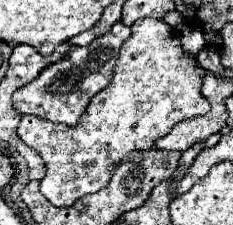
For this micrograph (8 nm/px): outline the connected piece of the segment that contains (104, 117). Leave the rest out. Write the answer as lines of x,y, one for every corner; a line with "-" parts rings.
141,18
131,26
131,38
123,44
119,62
115,66
115,76
111,84
97,92
91,104
87,106
85,114
81,116
81,124
65,126
41,120
37,116
25,114
19,124
19,138
33,150
37,150
45,162
45,178
41,180
41,192
53,206
69,206
85,194
93,194
101,190
111,174
113,166
127,158
133,150
149,150
153,148
155,140
169,134
171,128
187,118
203,116
209,112
211,104
205,102
201,96
201,80
205,78
205,68
199,66
195,56
185,56
181,50
181,34
169,28
163,20
155,18

